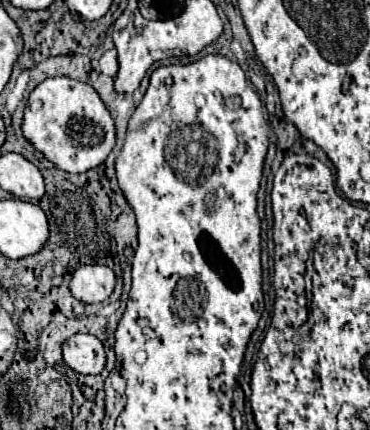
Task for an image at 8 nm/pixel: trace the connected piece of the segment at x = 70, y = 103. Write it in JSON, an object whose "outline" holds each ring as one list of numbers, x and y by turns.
{"outline":[[67,76,45,78,33,88,23,112,21,130,37,152,65,172,97,168,115,146,115,124,97,90]]}

